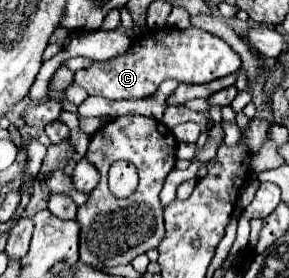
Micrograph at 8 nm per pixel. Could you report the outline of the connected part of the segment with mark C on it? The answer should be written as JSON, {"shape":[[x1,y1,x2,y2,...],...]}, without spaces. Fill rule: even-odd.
{"shape":[[164,27,134,39,130,49,122,55,116,55,108,61,92,61,90,67,76,71,74,83,86,89,88,95,100,95,106,99,140,99,152,95,166,79,200,85,236,73,240,63,240,55,236,55,236,51,224,39,208,31,196,27]]}

